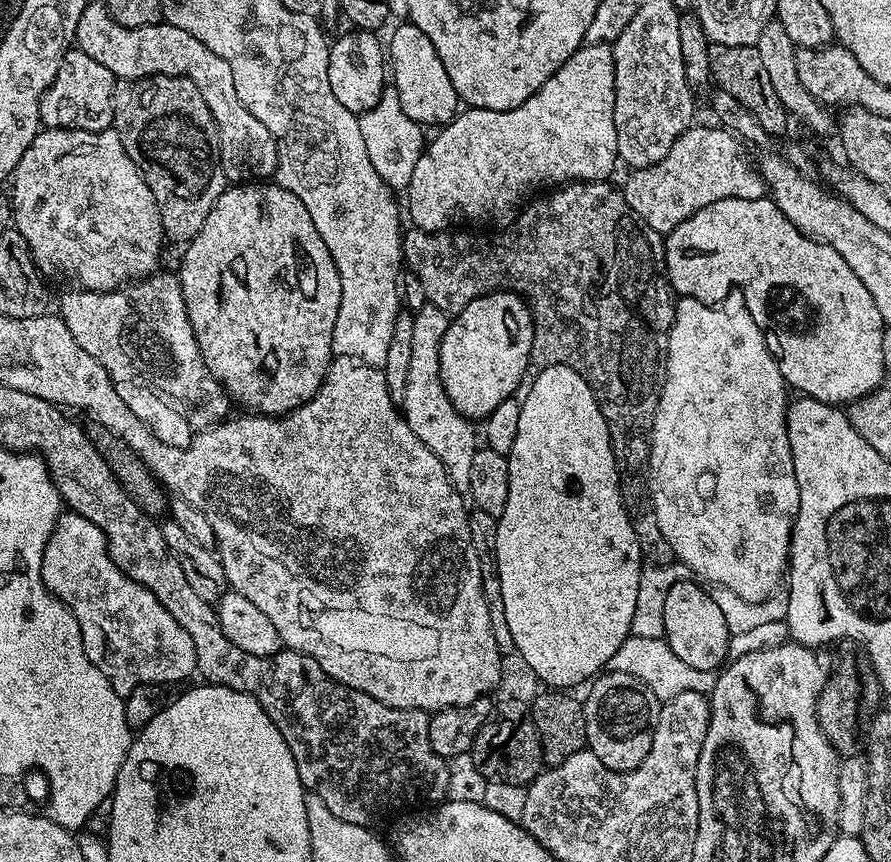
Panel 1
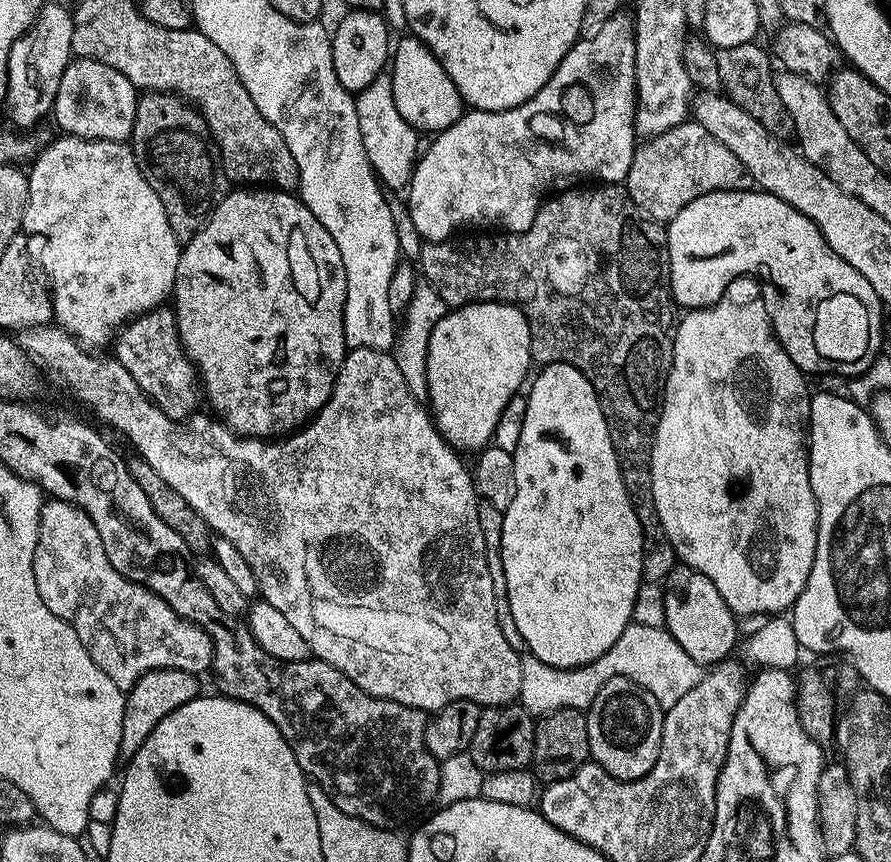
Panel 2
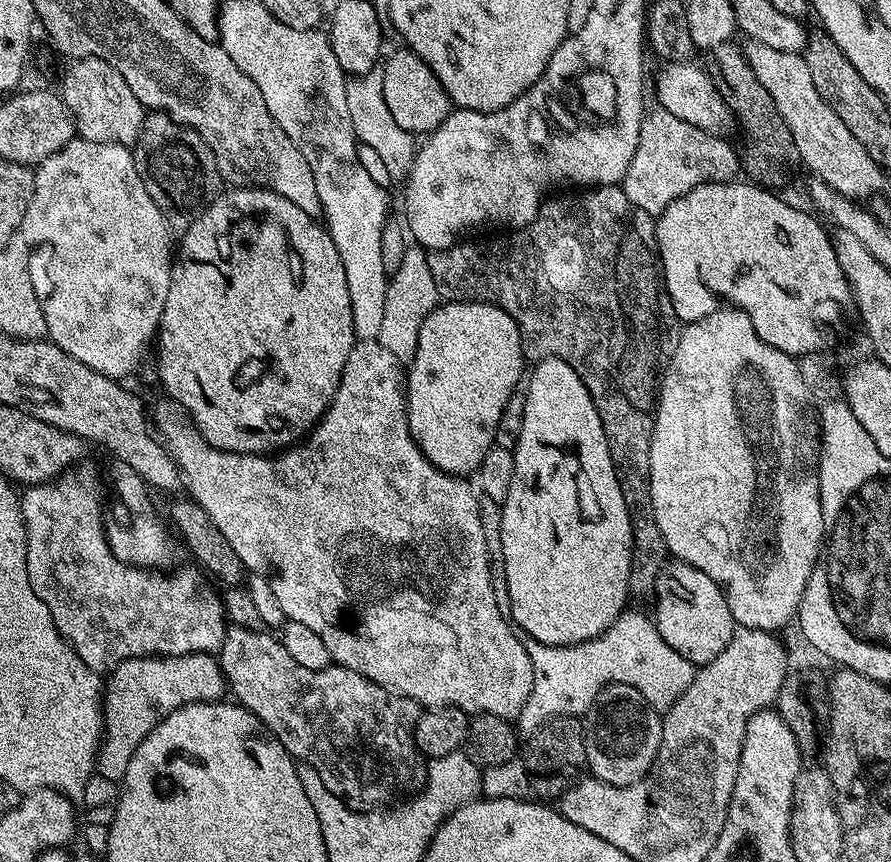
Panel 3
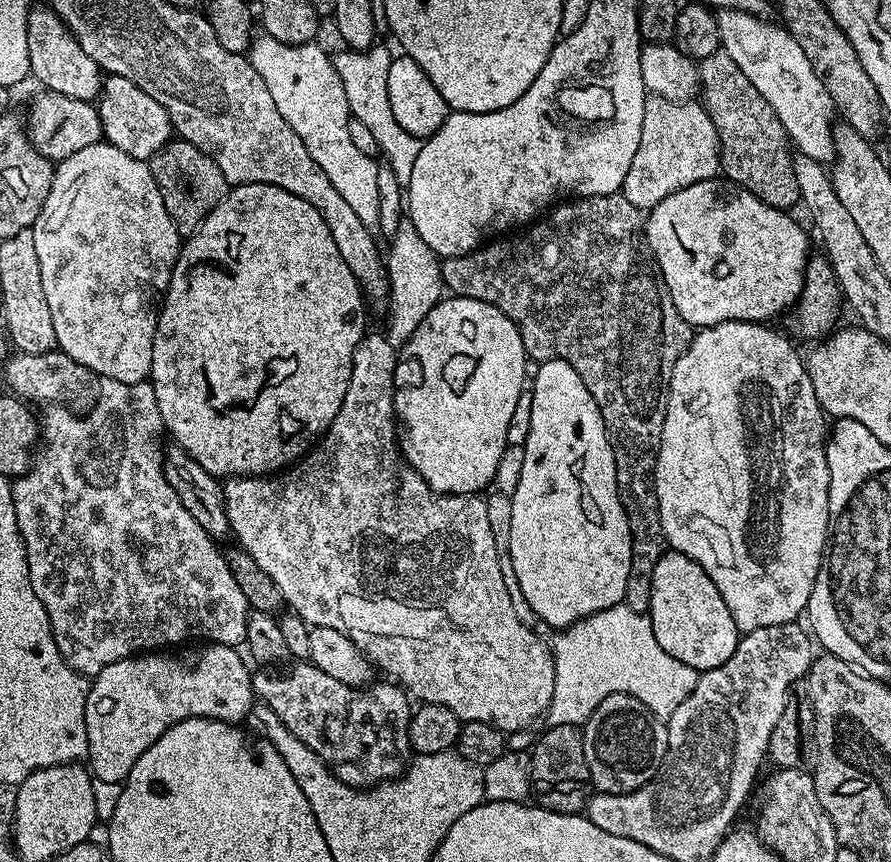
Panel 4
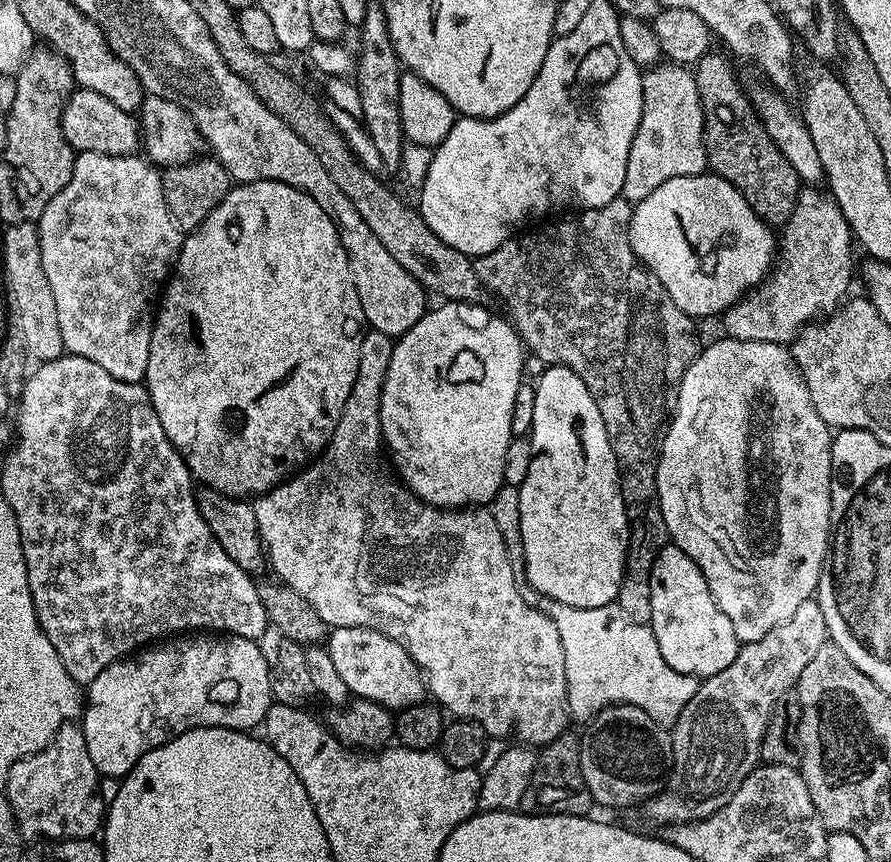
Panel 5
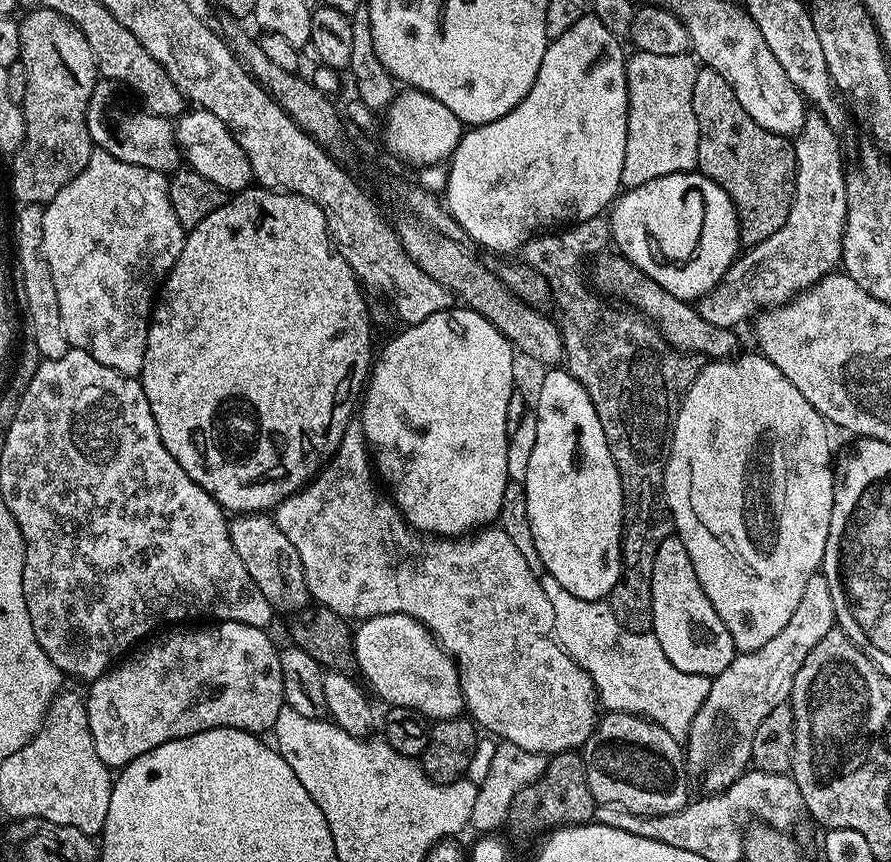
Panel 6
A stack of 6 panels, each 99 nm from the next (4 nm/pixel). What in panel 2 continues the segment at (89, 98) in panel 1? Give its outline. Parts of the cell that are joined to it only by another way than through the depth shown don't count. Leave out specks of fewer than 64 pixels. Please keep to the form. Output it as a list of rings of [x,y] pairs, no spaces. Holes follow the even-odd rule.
[[[91,58],[73,59],[62,74],[62,82],[58,82],[58,94],[52,103],[51,119],[56,119],[56,124],[61,133],[69,136],[81,136],[87,140],[119,140],[127,141],[132,134],[134,114],[138,89],[135,84],[126,79],[118,70],[103,64],[101,60]]]

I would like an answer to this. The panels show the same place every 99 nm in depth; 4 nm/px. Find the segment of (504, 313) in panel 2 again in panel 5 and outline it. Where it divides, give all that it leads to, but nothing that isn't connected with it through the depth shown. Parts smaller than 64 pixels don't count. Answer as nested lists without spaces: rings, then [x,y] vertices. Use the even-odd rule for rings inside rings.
[[[455,303],[429,307],[421,320],[392,345],[380,391],[380,435],[391,467],[404,487],[441,510],[491,505],[503,486],[506,450],[514,437],[512,415],[520,392],[526,349],[507,319],[471,324]]]

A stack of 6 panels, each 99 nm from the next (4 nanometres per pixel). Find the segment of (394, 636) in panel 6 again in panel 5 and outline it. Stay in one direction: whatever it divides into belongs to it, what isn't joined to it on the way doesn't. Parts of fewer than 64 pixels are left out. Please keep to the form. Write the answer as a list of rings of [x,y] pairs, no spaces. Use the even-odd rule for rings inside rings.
[[[333,628],[327,633],[326,649],[353,697],[373,700],[389,710],[408,708],[425,699],[421,670],[398,640],[391,640],[373,628]]]

